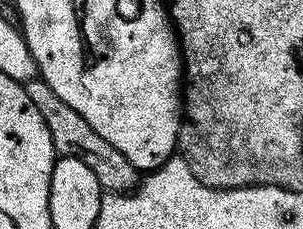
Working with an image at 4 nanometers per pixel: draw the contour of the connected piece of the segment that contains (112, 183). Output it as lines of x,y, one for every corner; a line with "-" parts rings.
41,78
33,81
32,99
48,126
54,143
54,151
59,157
80,158
80,162
84,162
92,170
92,174
96,174
102,189
110,194
129,193
139,183
140,173
138,169
130,165
128,158
124,158
124,154
117,152
107,140
100,138
100,134
96,134
96,130
92,130
92,126
88,126
88,122
84,122
84,118
76,114
72,106
64,103

